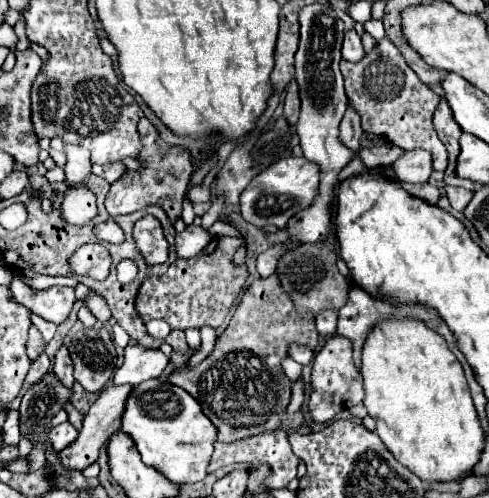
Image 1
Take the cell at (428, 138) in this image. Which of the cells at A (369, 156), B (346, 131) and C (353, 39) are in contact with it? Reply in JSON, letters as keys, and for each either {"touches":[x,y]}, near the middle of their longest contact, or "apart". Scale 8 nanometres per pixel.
{"A":{"touches":[396,145]},"B":{"touches":[358,114]},"C":{"touches":[352,61]}}

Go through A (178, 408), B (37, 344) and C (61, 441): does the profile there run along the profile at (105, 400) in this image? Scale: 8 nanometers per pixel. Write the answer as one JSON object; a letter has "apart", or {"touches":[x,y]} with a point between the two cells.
{"A":{"touches":[125,406]},"B":"apart","C":{"touches":[70,443]}}

